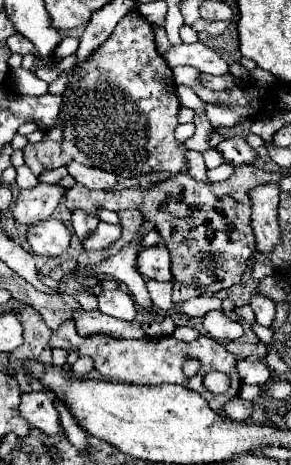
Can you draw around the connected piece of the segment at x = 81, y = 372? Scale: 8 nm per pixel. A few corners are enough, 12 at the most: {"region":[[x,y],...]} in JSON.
{"region":[[80,357],[72,365],[72,373],[86,377],[94,369],[90,357]]}

